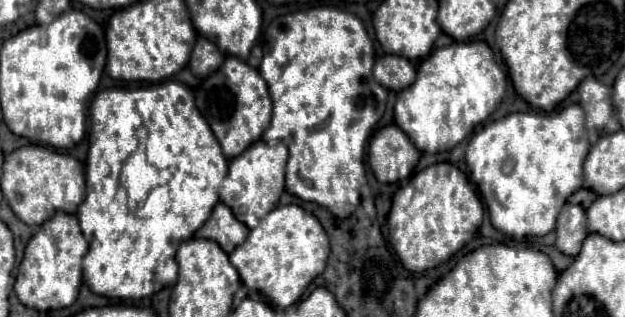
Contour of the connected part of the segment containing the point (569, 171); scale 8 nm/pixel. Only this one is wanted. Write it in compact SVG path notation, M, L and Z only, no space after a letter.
M568 105L560 111L550 113L510 113L498 121L486 123L476 131L466 147L466 165L472 181L478 185L490 213L494 229L510 237L532 237L546 235L554 229L556 217L564 201L582 187L582 163L590 151L588 133L584 127L582 107Z

